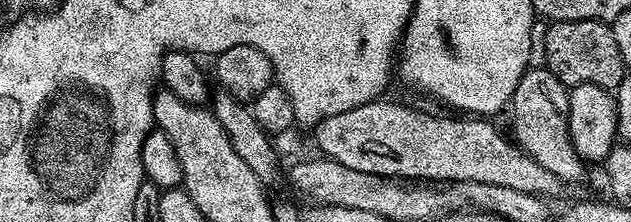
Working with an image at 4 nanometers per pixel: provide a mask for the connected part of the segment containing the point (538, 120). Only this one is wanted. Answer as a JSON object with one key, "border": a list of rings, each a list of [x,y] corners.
{"border":[[[544,66],[530,67],[523,74],[511,101],[513,108],[512,139],[543,170],[551,170],[562,182],[577,180],[587,169],[586,161],[575,150],[569,133],[569,88]]]}

